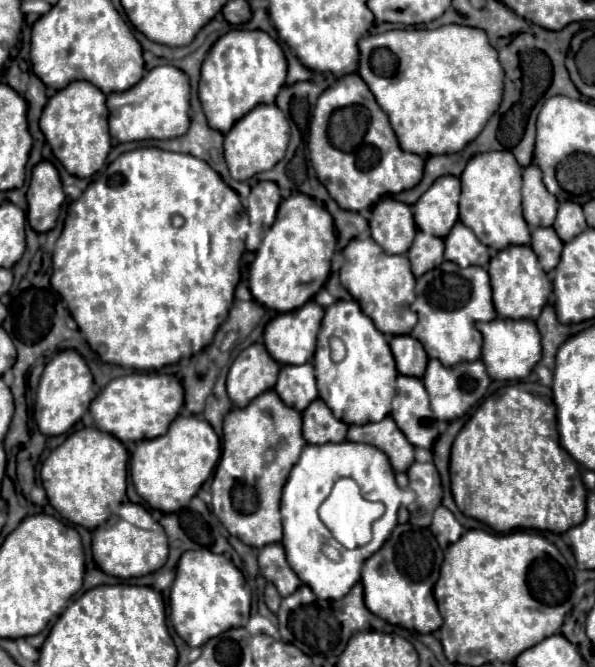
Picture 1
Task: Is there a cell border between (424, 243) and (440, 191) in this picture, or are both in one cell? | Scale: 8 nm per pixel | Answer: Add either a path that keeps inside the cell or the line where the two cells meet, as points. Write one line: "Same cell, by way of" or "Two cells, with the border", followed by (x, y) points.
Two cells, with the border (418, 230), (425, 231), (426, 233), (433, 234), (433, 236), (438, 236), (439, 238), (444, 239)

